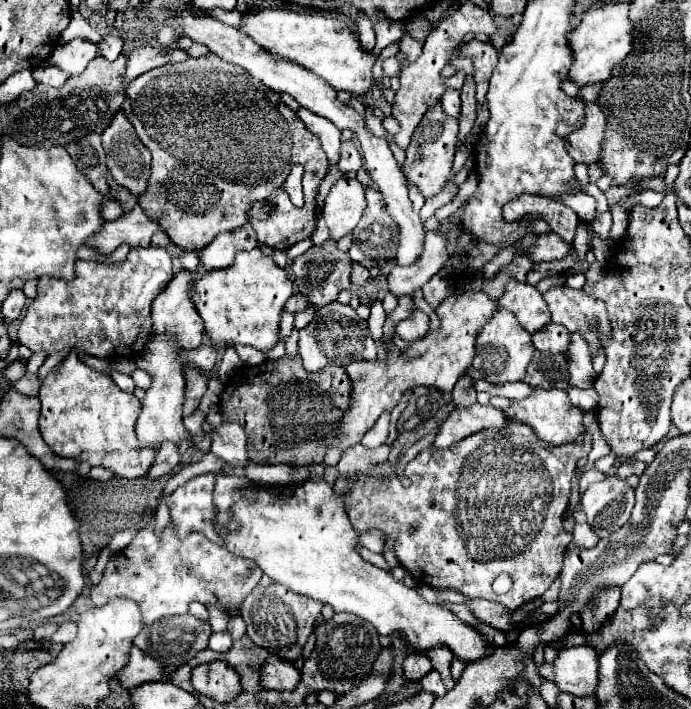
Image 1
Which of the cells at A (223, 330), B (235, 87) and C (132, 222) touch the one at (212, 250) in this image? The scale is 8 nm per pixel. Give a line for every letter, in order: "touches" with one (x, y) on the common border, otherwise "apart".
A: touches (233, 259)
B: touches (235, 230)
C: apart

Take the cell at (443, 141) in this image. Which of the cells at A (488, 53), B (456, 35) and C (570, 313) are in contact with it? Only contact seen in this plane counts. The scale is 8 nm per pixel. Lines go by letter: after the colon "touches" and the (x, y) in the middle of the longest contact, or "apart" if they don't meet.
A: apart
B: touches (419, 122)
C: apart

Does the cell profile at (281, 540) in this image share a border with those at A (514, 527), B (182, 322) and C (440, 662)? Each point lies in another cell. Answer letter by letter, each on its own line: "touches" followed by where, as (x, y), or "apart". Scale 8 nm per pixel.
A: touches (345, 509)
B: apart
C: touches (446, 647)

